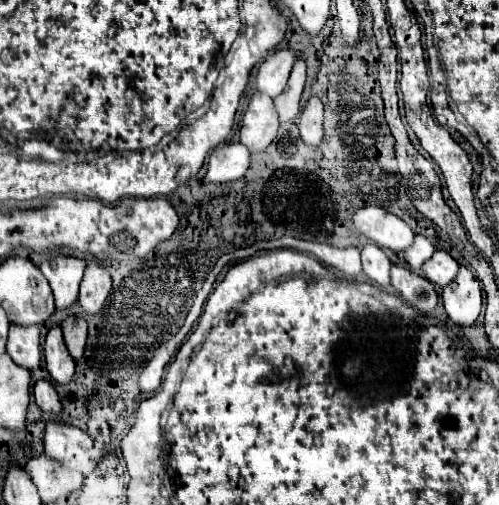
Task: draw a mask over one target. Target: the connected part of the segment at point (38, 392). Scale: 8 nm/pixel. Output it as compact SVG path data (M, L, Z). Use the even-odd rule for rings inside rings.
M38 380L34 384L34 398L36 398L36 404L44 410L44 412L50 412L54 416L60 414L62 406L60 406L60 398L54 390L54 386L48 382L48 380Z

